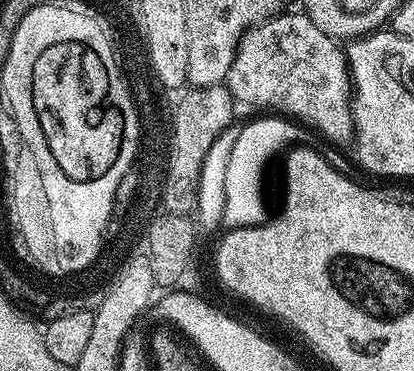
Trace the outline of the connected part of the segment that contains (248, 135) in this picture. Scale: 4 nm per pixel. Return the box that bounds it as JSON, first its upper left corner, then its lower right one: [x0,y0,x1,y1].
[221,115,305,231]

